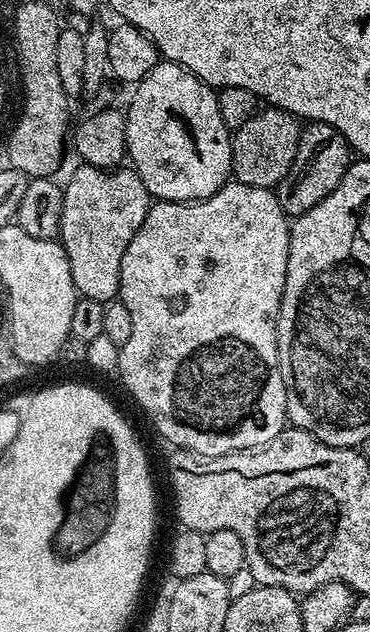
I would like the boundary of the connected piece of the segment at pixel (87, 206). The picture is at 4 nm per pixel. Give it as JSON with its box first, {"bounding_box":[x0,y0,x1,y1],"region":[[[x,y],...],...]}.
{"bounding_box":[58,164,153,300],"region":[[[83,164],[63,188],[58,239],[69,258],[73,286],[82,298],[114,300],[119,296],[121,262],[129,242],[145,222],[153,197],[134,167],[94,168]]]}

